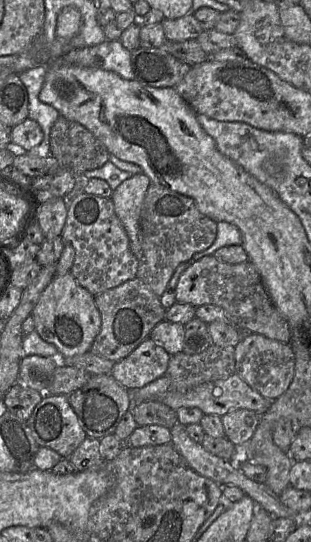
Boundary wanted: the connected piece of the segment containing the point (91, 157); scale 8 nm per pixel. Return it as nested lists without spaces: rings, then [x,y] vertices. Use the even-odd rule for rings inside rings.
[[[59,116],[50,132],[50,155],[57,159],[61,169],[83,178],[86,171],[102,167],[109,161],[106,146],[83,125]]]

